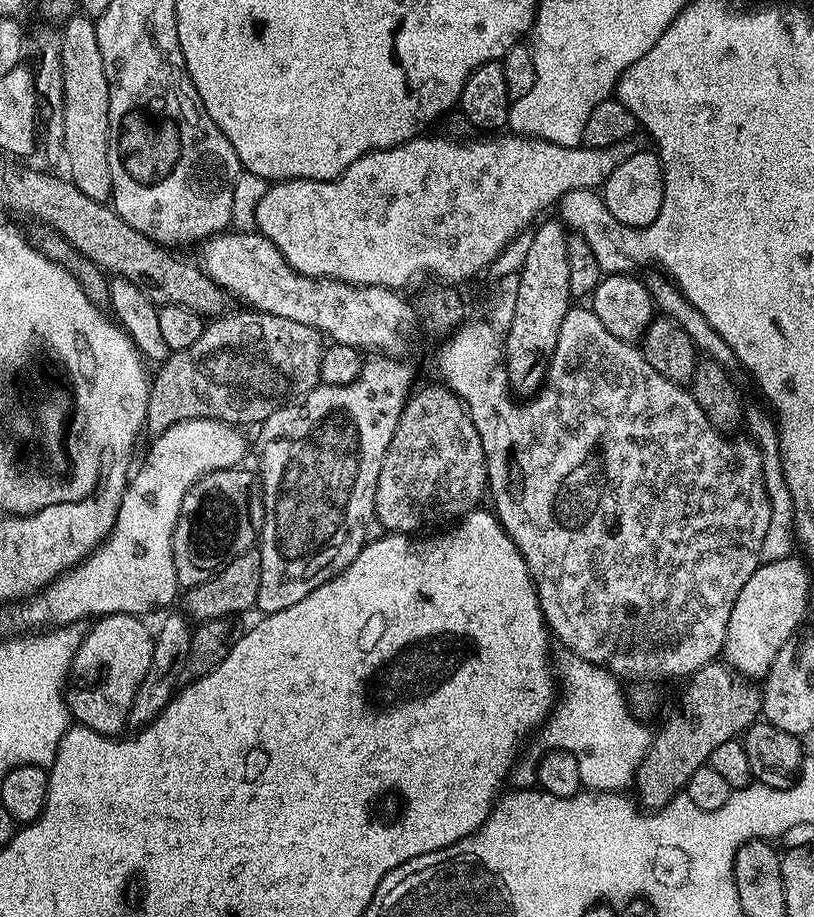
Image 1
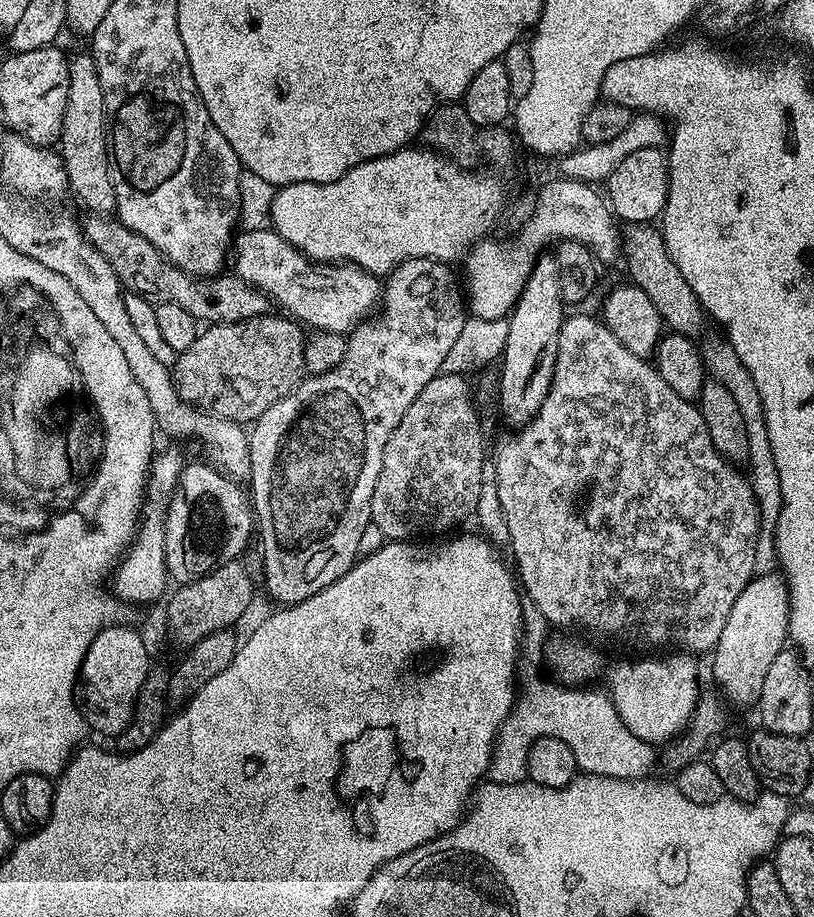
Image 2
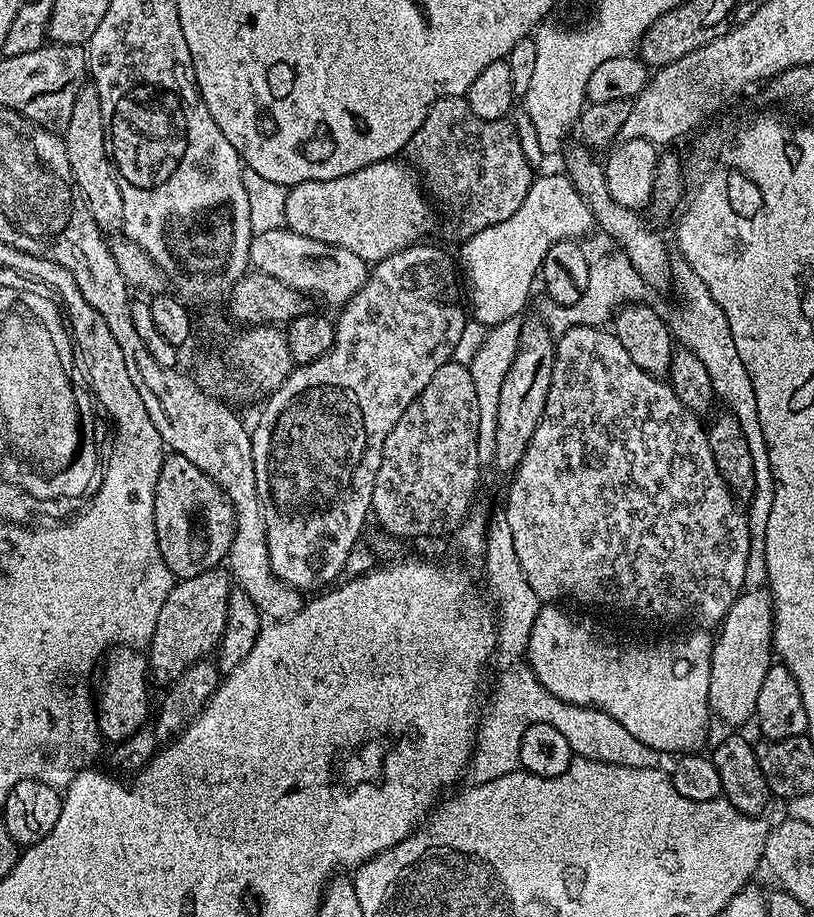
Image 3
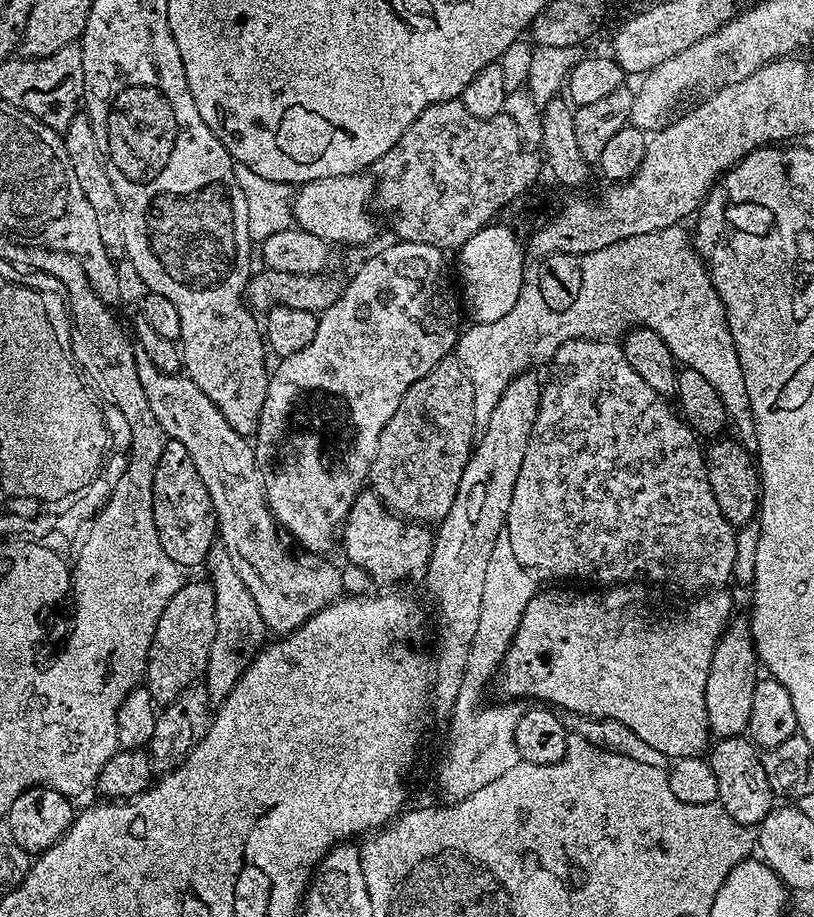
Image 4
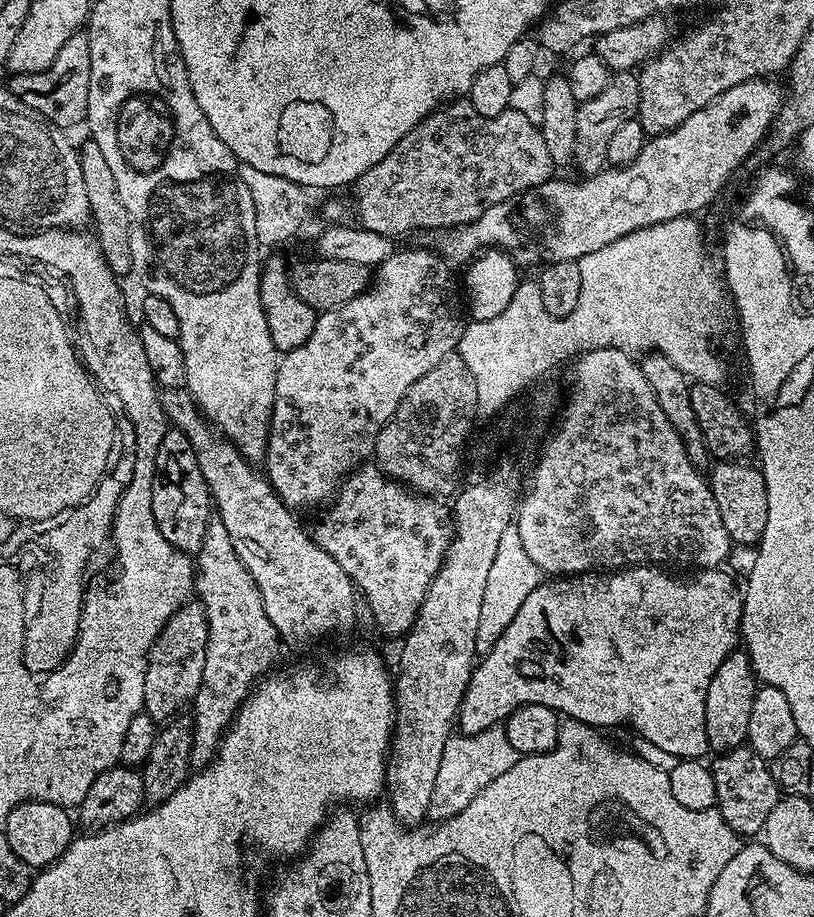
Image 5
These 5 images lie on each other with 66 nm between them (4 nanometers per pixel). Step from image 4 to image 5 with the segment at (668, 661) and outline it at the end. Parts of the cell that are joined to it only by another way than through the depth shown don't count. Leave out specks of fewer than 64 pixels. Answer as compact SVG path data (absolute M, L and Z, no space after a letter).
M638 564L621 568L611 574L586 572L574 576L545 579L526 597L526 602L514 614L514 622L502 630L502 638L489 652L483 653L482 659L473 667L472 677L466 686L466 694L460 703L458 728L463 735L482 734L482 730L495 728L508 716L527 704L537 704L553 708L561 717L570 720L581 720L594 728L609 730L619 724L629 724L635 735L646 738L646 742L654 742L654 746L667 750L678 758L694 760L709 755L708 735L706 734L706 690L710 690L710 678L718 674L718 666L726 659L741 639L740 619L744 613L744 598L741 589L736 589L737 581L731 571L719 568L702 568L693 571L692 576L671 576L671 571L651 564Z

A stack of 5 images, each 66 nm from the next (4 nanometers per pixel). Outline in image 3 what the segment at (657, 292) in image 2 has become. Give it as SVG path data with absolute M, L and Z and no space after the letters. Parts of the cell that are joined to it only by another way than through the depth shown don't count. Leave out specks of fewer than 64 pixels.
M569 143L563 149L562 157L564 156L565 168L563 171L566 173L568 181L578 190L583 200L589 204L597 229L602 230L620 246L619 251L630 258L631 265L638 270L639 276L647 287L664 287L670 280L672 266L663 238L646 226L635 209L618 207L613 200L610 186L606 182L604 164L601 161L596 161L597 153L586 146L576 144Z

